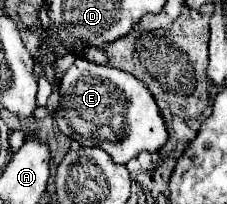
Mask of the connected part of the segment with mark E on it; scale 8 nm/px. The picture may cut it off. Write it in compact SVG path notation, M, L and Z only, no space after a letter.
M77 59L65 71L59 93L61 101L55 121L61 133L81 145L101 147L115 163L125 165L129 159L137 157L139 151L157 153L169 137L159 107L145 83L115 67Z

